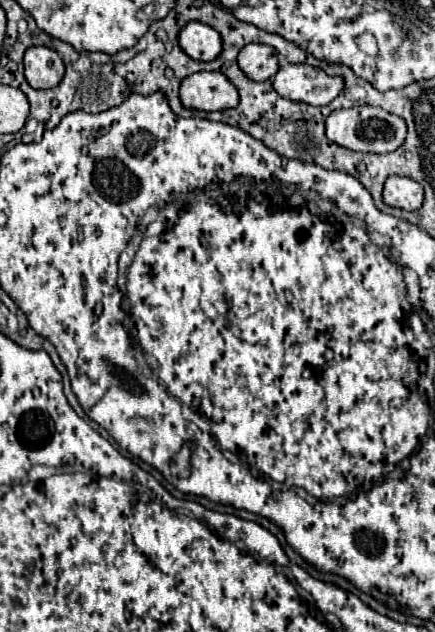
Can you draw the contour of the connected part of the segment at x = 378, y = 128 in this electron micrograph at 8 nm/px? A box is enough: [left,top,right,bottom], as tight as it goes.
[325,106,407,154]

